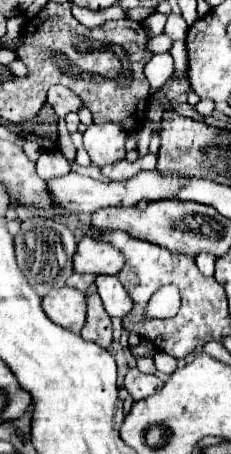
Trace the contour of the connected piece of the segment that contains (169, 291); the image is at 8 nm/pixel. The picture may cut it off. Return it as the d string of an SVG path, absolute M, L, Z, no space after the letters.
M165 285L159 291L153 293L153 297L149 299L143 317L145 319L167 319L167 317L175 317L177 311L181 307L181 297L179 297L179 289L175 285Z

